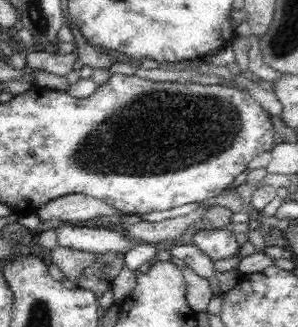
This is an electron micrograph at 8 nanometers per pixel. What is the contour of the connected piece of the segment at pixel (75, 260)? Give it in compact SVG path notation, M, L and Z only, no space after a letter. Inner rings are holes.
M60 244L51 250L51 263L57 266L64 278L71 280L76 286L82 285L82 272L90 266L97 256L88 252L80 252L62 247Z

